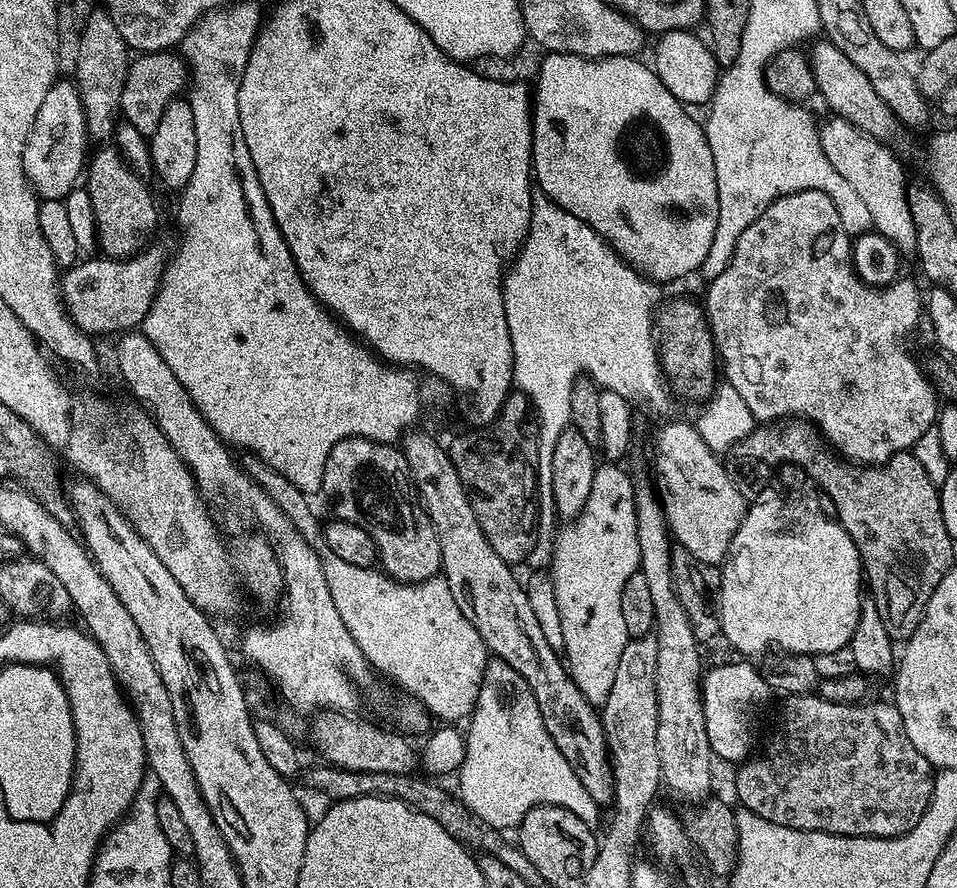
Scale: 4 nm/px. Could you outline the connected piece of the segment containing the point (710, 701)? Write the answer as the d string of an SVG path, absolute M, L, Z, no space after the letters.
M720 664L703 673L700 686L700 697L702 698L702 710L706 718L706 734L712 747L713 753L724 760L736 760L743 762L748 759L752 748L752 707L763 698L769 695L770 689L764 677L760 675L755 667L748 664Z

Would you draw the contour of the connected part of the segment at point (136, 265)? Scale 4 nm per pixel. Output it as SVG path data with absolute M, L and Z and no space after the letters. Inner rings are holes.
M145 247L131 258L88 258L88 261L77 263L67 269L62 276L62 295L64 306L68 309L69 316L75 322L81 332L87 332L93 337L99 338L103 332L123 333L125 330L135 329L143 325L144 316L150 310L150 306L156 297L156 291L160 288L160 282L164 275L166 252L160 248Z

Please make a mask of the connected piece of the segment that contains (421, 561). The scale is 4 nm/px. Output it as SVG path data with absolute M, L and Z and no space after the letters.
M349 436L346 440L338 441L326 458L323 491L328 492L332 499L332 504L336 507L335 515L339 519L362 526L372 535L376 541L379 567L387 575L393 580L403 580L406 584L417 584L441 571L440 547L427 512L414 499L414 488L407 471L408 463L404 461L403 451L399 447L377 444L375 440L368 440L364 436Z

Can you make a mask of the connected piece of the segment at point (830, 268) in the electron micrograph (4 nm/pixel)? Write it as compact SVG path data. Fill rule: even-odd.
M802 190L780 196L774 203L768 204L766 210L758 214L758 218L750 222L750 226L746 226L746 230L742 230L726 270L722 270L722 274L718 274L718 278L707 285L708 293L702 299L702 307L708 318L708 329L712 331L712 341L716 344L719 367L724 367L724 376L728 379L725 380L727 387L738 390L742 402L746 402L750 414L757 422L803 418L815 425L819 435L843 459L853 464L875 466L885 464L895 452L909 451L918 442L918 438L922 438L922 434L926 434L926 430L935 425L938 392L933 381L924 377L919 362L908 353L908 332L914 331L916 323L922 320L922 292L916 289L914 281L903 278L897 278L881 288L861 280L852 267L852 245L849 232L842 226L842 218L838 218L834 202L824 192Z

